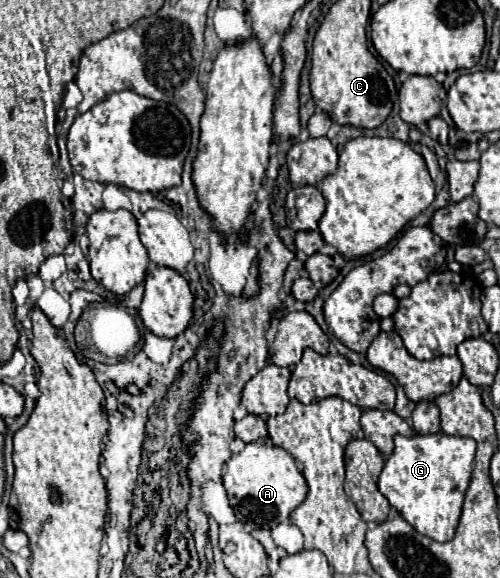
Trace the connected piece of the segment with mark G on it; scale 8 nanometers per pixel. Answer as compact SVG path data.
M438 432L428 436L414 434L412 438L396 436L394 444L396 448L386 458L382 474L378 476L380 492L416 532L436 542L452 540L462 514L464 494L470 484L476 442L472 438Z

